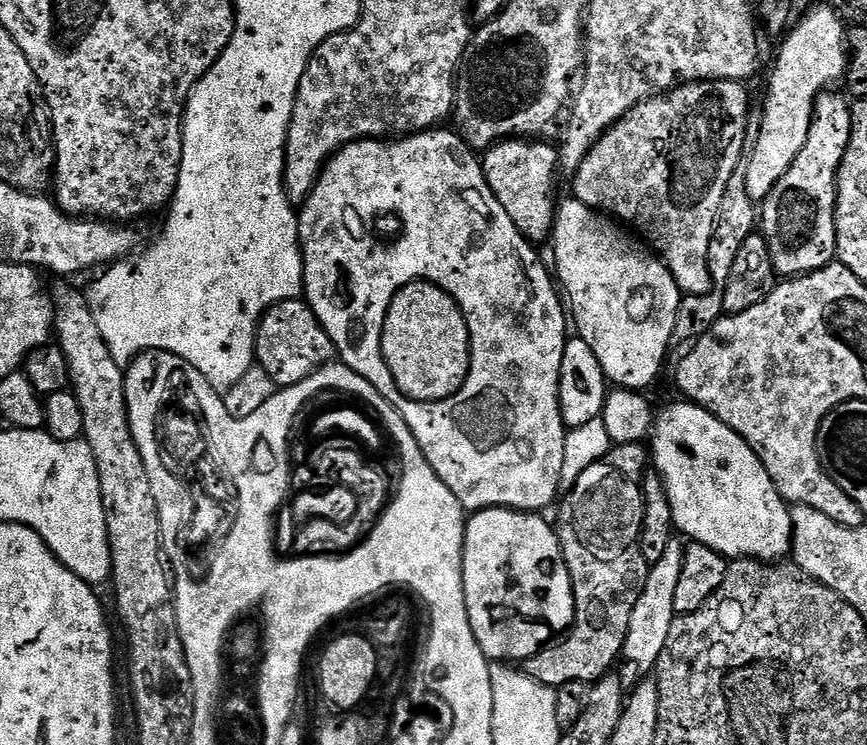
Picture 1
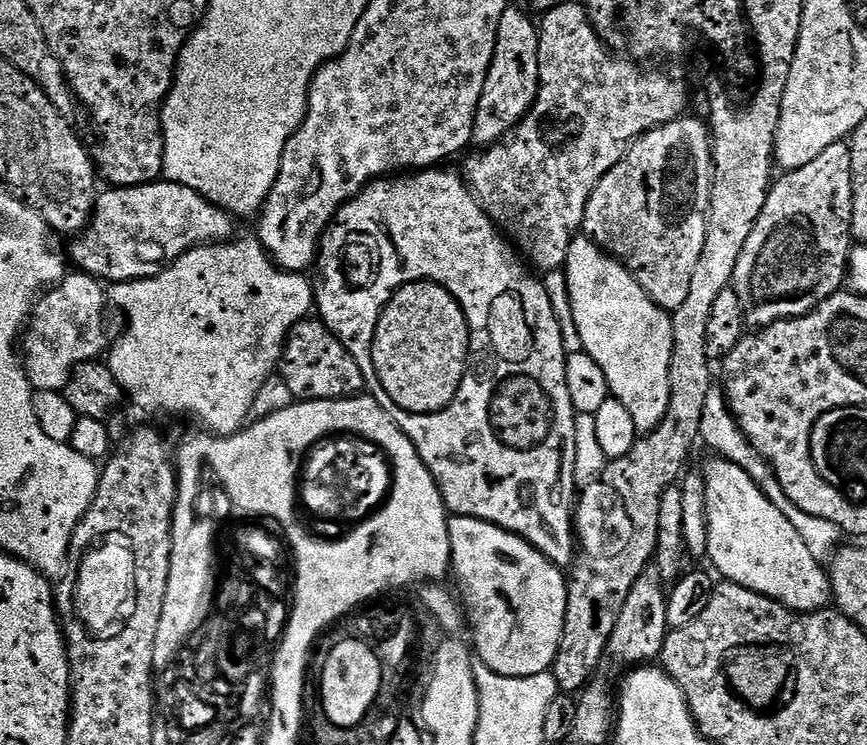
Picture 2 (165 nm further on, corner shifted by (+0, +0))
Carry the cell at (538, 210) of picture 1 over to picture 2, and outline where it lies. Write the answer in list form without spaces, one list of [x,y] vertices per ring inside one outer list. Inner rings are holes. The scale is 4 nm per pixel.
[[[512,20],[498,22],[498,38],[494,46],[494,58],[482,86],[482,98],[478,98],[478,110],[474,114],[472,144],[483,150],[503,141],[504,137],[523,120],[541,95],[542,77],[538,70],[538,46],[540,29],[537,21]]]

